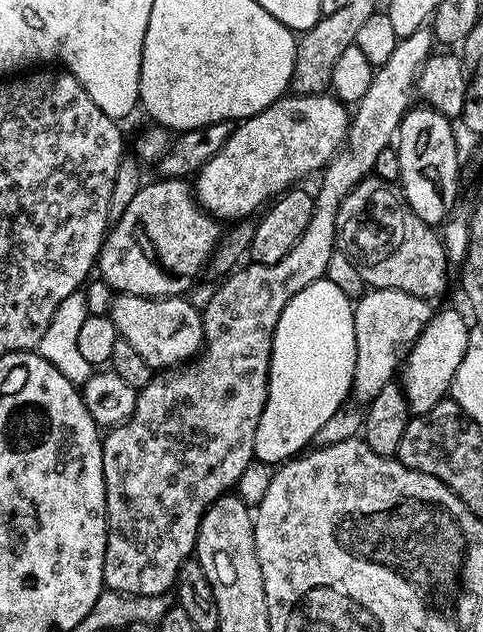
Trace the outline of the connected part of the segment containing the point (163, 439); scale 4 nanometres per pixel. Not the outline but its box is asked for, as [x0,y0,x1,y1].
[101,28,436,597]

